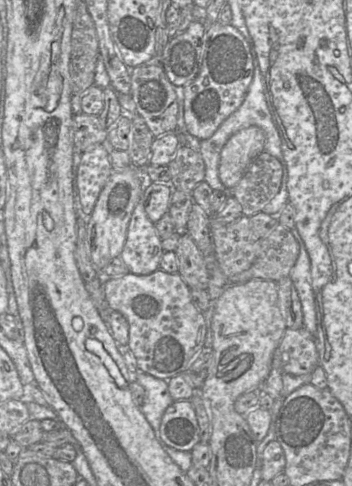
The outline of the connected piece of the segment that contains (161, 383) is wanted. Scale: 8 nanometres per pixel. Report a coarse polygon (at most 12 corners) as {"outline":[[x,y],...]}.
{"outline":[[137,372],[140,409],[159,439],[162,417],[174,401],[168,381]]}

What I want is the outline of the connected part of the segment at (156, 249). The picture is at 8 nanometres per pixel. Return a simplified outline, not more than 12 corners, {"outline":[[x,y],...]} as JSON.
{"outline":[[143,202],[132,213],[120,254],[128,271],[159,270],[165,252]]}

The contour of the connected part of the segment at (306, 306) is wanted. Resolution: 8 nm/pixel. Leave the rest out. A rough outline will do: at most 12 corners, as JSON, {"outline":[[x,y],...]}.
{"outline":[[290,229],[300,244],[300,256],[289,278],[299,296],[304,327],[317,330],[315,294],[310,260],[296,229]]}

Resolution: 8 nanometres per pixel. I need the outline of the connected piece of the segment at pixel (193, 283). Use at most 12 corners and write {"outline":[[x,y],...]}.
{"outline":[[193,239],[175,250],[178,274],[190,289],[206,289],[209,273]]}

